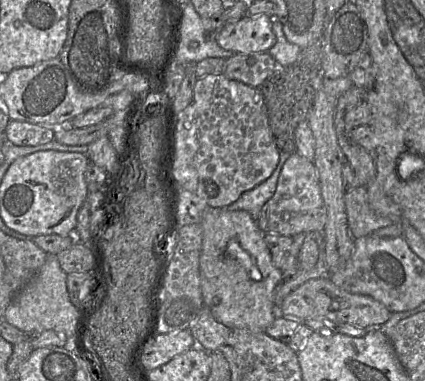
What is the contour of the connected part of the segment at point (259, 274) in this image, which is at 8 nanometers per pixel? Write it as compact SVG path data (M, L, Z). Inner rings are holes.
M207 208L201 225L203 241L199 271L204 306L210 310L218 322L227 327L265 331L278 315L274 304L274 294L277 286L284 279L282 271L276 268L272 262L264 240L265 233L259 228L257 221L243 210L228 211Z

